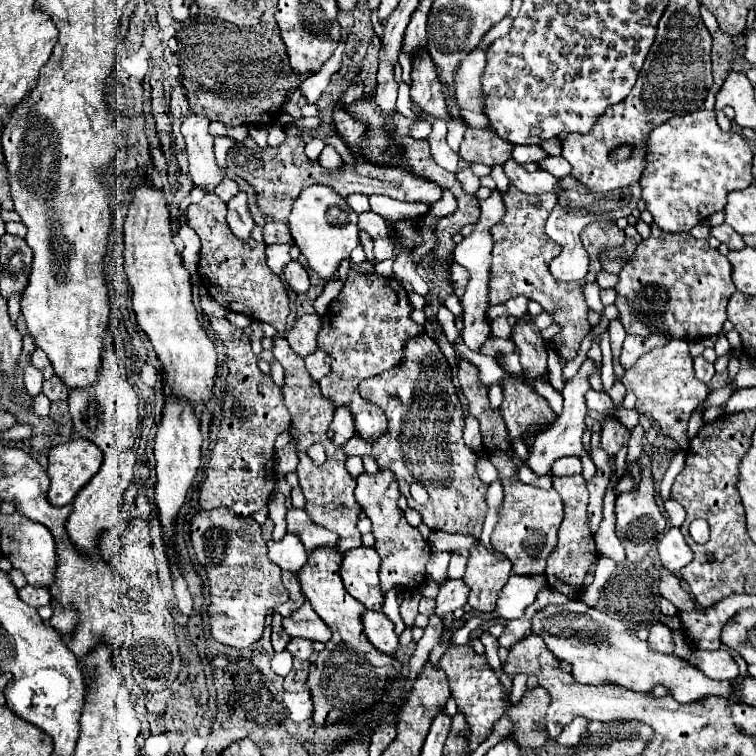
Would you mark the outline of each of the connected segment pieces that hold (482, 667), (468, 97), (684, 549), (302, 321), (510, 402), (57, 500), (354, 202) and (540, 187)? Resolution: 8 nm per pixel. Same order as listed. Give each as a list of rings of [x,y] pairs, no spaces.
[[[452,645],[442,659],[438,661],[438,667],[444,669],[448,681],[450,681],[450,691],[452,697],[458,703],[458,711],[466,715],[466,721],[470,725],[470,739],[468,739],[468,753],[472,753],[482,741],[488,739],[492,733],[494,723],[502,717],[504,705],[506,705],[506,693],[502,691],[496,673],[488,665],[484,655],[476,655],[470,645]]]
[[[476,47],[462,59],[460,67],[456,69],[454,81],[460,109],[484,113],[484,93],[480,83],[484,67],[486,67],[486,53],[480,47]]]
[[[672,527],[658,541],[658,553],[660,553],[662,565],[672,573],[680,573],[680,569],[692,561],[692,549],[684,541],[684,535],[678,527]]]
[[[310,313],[310,315],[302,315],[294,321],[294,325],[290,327],[290,331],[286,335],[286,341],[300,357],[306,357],[316,351],[318,333],[320,333],[320,315]]]
[[[508,373],[508,377],[502,379],[500,385],[504,389],[500,413],[512,439],[522,439],[524,435],[542,431],[556,419],[546,399],[540,397],[530,383],[524,383],[522,377]]]
[[[86,439],[60,443],[48,453],[50,489],[48,501],[56,507],[66,505],[98,473],[102,451]]]
[[[353,194],[346,198],[348,205],[360,214],[370,210],[369,197],[363,194]]]
[[[508,159],[504,163],[506,169],[506,177],[512,181],[512,185],[516,185],[520,191],[530,193],[530,195],[540,195],[540,193],[554,193],[554,195],[562,195],[564,189],[560,189],[560,179],[556,179],[554,175],[550,175],[548,171],[534,171],[534,173],[526,173],[516,161]]]

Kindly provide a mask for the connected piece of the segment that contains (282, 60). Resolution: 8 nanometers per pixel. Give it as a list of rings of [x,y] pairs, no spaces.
[[[274,5],[266,7],[262,21],[252,29],[240,29],[232,23],[210,19],[204,13],[190,17],[182,23],[178,31],[178,53],[176,65],[180,67],[180,81],[188,89],[190,109],[194,113],[206,115],[210,121],[222,121],[226,125],[268,125],[280,117],[282,105],[286,103],[286,95],[290,89],[302,85],[306,77],[312,73],[296,73],[288,63],[288,53],[284,41],[280,39],[280,29],[274,19]]]

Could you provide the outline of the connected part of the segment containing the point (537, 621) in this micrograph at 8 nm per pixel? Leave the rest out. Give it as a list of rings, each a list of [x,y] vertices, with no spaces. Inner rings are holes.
[[[570,601],[564,605],[548,605],[538,611],[532,621],[532,631],[540,635],[548,649],[560,659],[572,665],[572,675],[580,683],[588,685],[618,685],[632,691],[648,693],[656,685],[664,685],[672,699],[678,703],[700,701],[708,697],[722,697],[732,701],[732,681],[714,681],[708,679],[698,667],[692,667],[686,659],[672,655],[660,655],[652,651],[646,641],[636,637],[636,631],[622,623],[620,619],[612,619],[610,615],[588,607],[582,601]]]

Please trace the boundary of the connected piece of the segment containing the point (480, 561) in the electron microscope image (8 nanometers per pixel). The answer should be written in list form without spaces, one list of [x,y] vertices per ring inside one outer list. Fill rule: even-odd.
[[[472,549],[468,567],[464,573],[466,585],[472,589],[468,605],[480,613],[496,611],[496,601],[512,573],[512,563],[508,559],[498,561],[486,549]]]

